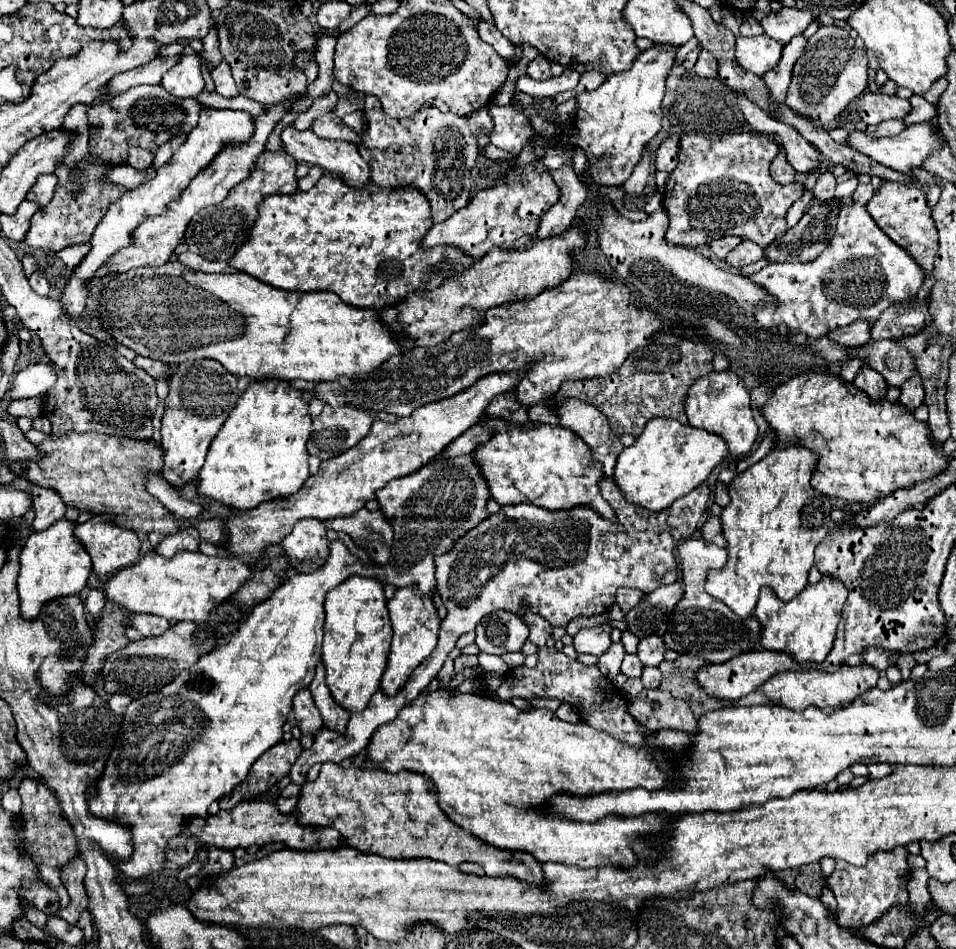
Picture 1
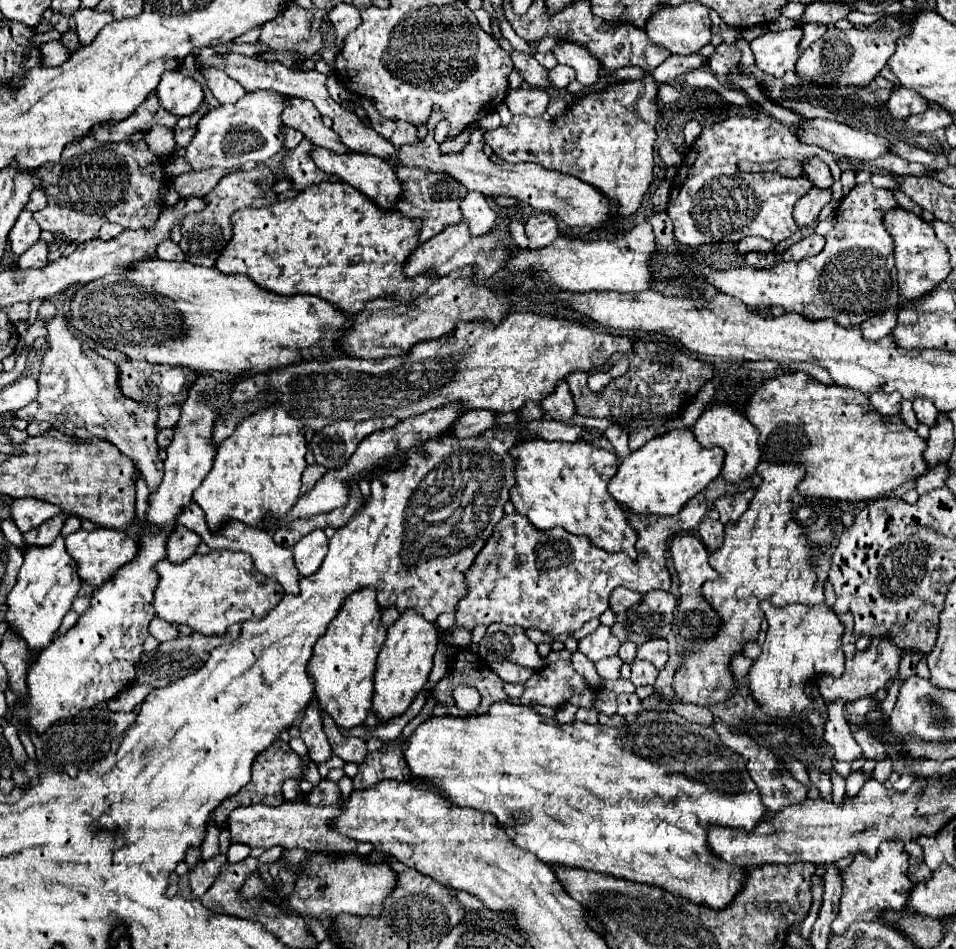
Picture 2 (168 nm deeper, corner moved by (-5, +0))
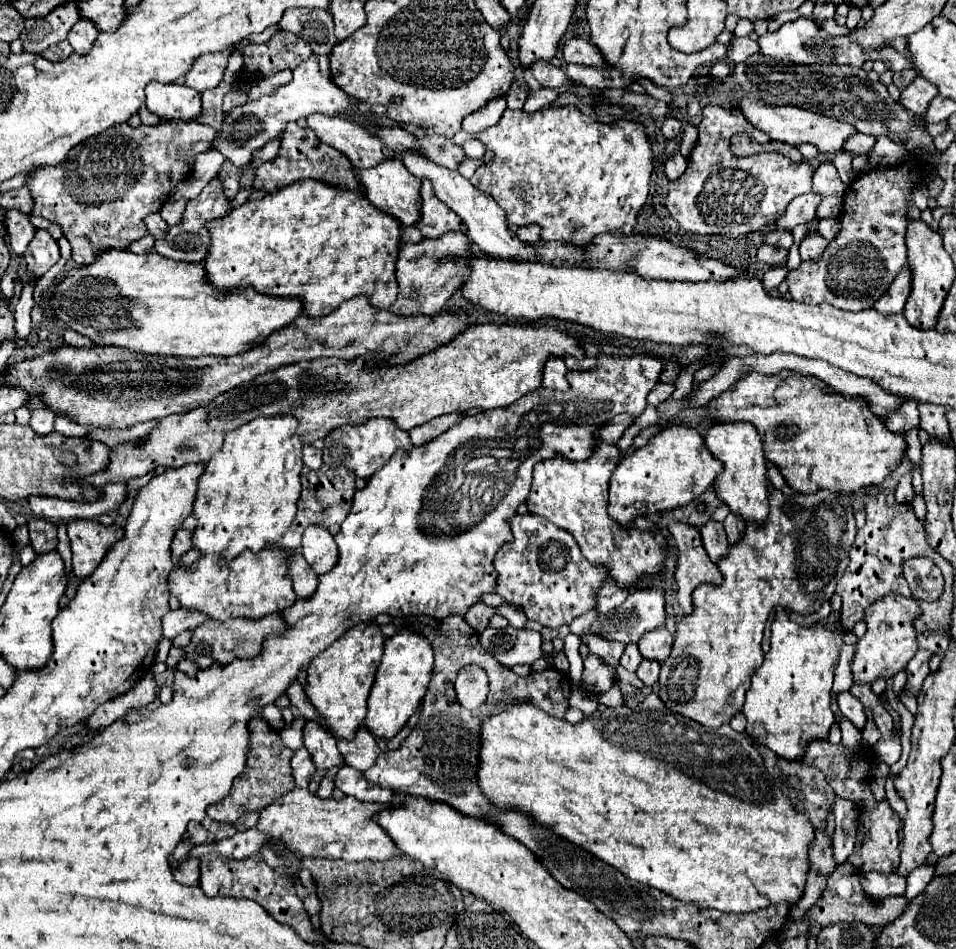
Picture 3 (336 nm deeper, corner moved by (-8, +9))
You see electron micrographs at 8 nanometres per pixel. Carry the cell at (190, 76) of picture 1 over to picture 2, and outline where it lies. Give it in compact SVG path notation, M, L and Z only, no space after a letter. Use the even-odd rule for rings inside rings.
M181 70L177 72L165 72L161 76L161 82L155 90L161 108L167 112L173 112L175 116L191 116L193 112L199 110L203 102L203 88L197 80L191 76L183 74Z

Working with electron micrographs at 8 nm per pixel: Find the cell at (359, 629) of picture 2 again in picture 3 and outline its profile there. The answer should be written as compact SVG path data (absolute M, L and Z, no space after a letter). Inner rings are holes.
M374 621L356 623L308 665L308 685L304 691L324 717L322 725L340 739L352 739L366 719L366 701L374 683L374 673L382 659L384 641L386 637Z

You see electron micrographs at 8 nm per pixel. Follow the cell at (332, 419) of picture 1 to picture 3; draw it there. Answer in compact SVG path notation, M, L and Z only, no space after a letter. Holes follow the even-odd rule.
M376 417L376 419L368 419L366 423L360 423L360 425L342 425L342 427L336 427L334 431L328 433L328 437L324 439L324 463L334 467L334 465L344 465L352 471L356 471L358 477L372 477L380 467L384 467L392 453L402 447L402 449L408 449L412 447L412 441L410 441L410 435L406 431L402 431L394 419L384 419L384 417Z

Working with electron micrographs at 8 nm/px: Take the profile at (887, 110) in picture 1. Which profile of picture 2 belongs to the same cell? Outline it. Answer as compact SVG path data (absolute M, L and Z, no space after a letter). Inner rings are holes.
M895 88L891 92L887 108L893 114L893 118L909 118L913 114L925 112L929 108L929 102L909 88Z

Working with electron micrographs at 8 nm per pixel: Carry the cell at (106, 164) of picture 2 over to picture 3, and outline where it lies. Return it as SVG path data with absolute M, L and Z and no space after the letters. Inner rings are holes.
M164 121L158 125L142 125L138 129L128 123L110 127L108 131L78 143L68 151L60 167L42 167L26 177L26 187L34 197L32 215L40 215L52 223L58 223L72 245L74 263L88 265L100 249L124 249L128 243L148 235L144 217L158 213L166 203L170 191L192 173L194 157L212 147L216 129L192 121Z

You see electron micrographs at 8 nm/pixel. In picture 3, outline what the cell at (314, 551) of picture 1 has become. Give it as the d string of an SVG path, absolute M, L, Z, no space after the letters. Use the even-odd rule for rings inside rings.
M312 525L308 527L308 531L304 531L300 551L316 575L332 569L338 559L338 549L332 533L320 525Z

